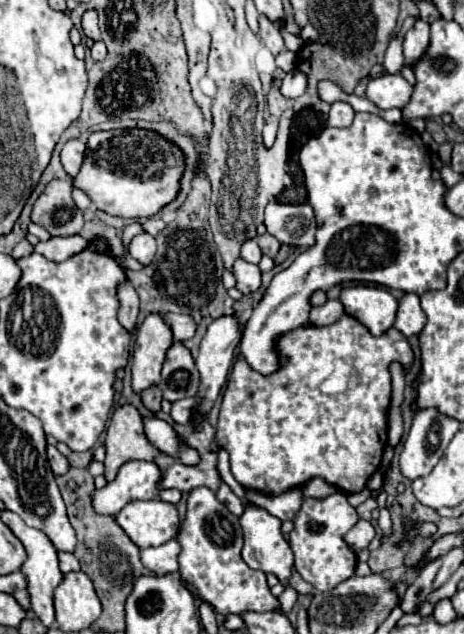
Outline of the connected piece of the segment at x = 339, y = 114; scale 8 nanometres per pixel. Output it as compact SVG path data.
M335 102L335 104L331 104L327 124L329 126L337 126L337 128L347 128L347 126L351 126L353 116L355 116L355 112L353 112L353 108L349 104Z

